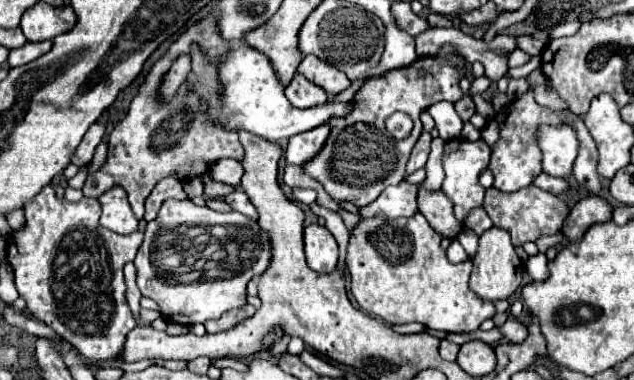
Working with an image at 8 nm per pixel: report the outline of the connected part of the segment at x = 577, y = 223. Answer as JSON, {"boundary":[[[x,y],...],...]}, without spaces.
{"boundary":[[[587,196],[583,200],[579,200],[569,216],[563,222],[563,236],[567,240],[581,240],[585,228],[589,228],[595,222],[607,222],[611,220],[611,204],[599,196]]]}

